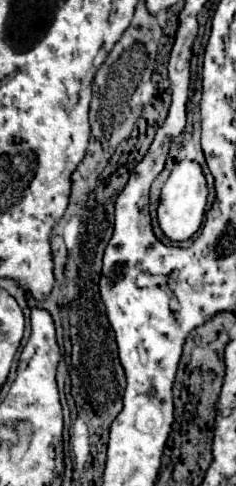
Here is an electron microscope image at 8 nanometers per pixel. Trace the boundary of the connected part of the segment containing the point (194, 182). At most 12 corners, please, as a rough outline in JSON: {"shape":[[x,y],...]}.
{"shape":[[177,163],[161,189],[159,227],[171,241],[201,227],[207,181]]}

